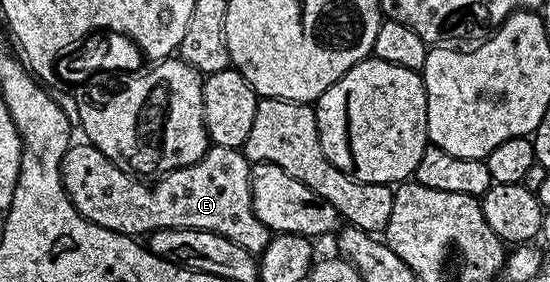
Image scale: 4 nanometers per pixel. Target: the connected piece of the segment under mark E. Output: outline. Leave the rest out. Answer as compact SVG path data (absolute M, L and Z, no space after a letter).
M71 144L62 157L62 183L72 204L92 224L100 224L100 228L108 228L117 234L146 236L151 230L207 230L220 236L228 236L232 244L240 244L240 248L248 248L255 256L262 255L265 246L271 240L272 232L264 224L260 224L260 216L252 208L252 188L250 187L249 158L241 149L233 150L223 146L211 145L206 155L196 164L188 164L184 168L176 168L172 172L161 175L149 186L149 181L139 180L135 175L121 170L114 162L109 162L95 146L89 144Z

